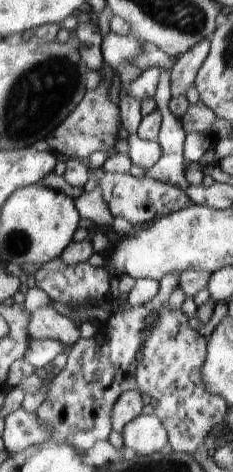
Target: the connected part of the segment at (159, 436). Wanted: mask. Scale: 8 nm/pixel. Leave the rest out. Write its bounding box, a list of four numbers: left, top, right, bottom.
[121,414,167,455]

